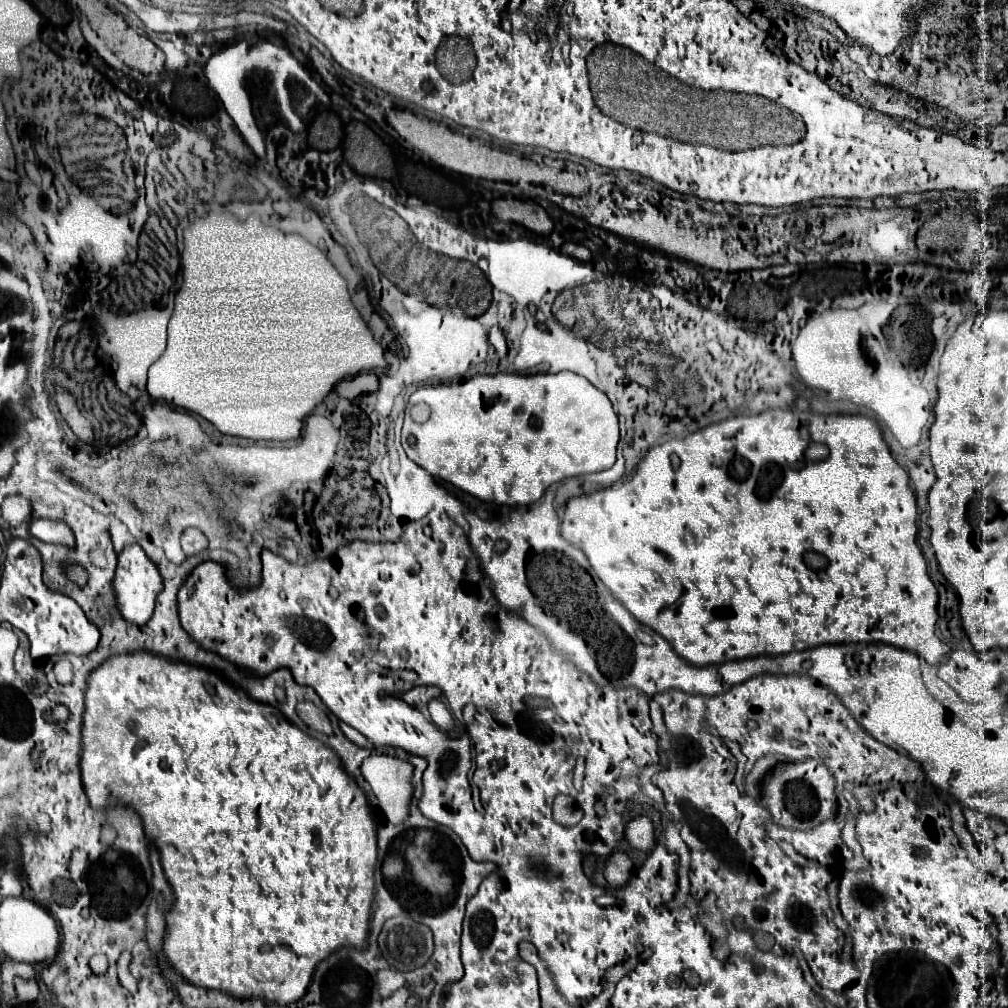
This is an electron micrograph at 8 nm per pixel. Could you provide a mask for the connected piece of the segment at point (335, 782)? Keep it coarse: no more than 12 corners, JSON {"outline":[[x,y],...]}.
{"outline":[[111,657],[89,803],[141,813],[193,985],[285,1007],[367,947],[337,753],[203,667]]}

